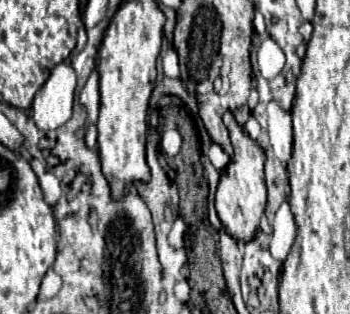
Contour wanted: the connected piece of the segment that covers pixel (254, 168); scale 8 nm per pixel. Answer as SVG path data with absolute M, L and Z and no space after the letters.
M225 111L223 123L229 129L235 153L233 153L229 165L221 171L221 179L219 179L217 193L215 193L215 209L217 209L217 215L223 223L223 227L227 229L227 233L233 235L239 243L245 243L259 229L259 219L261 219L261 215L265 211L265 205L267 205L267 189L265 189L265 175L263 175L265 151L233 119L231 111Z

